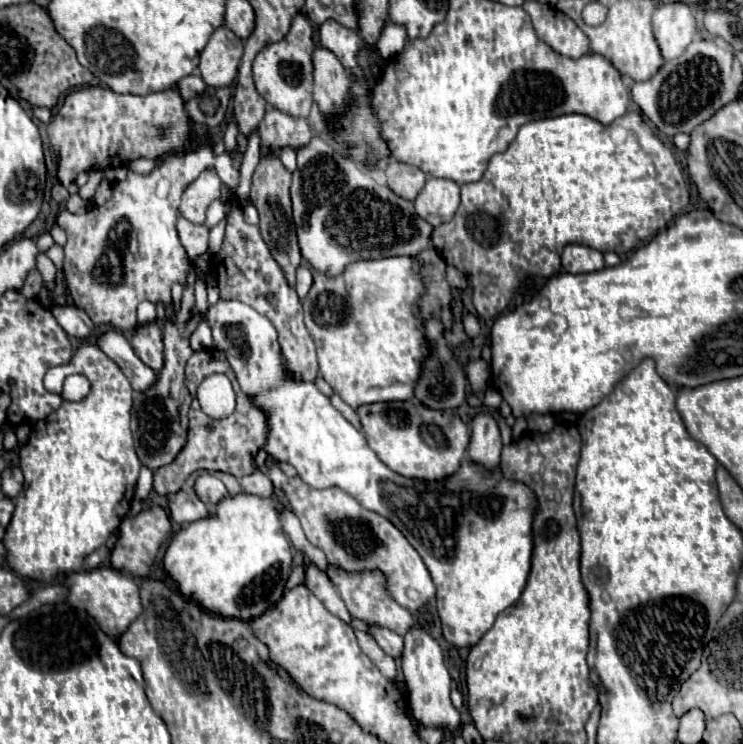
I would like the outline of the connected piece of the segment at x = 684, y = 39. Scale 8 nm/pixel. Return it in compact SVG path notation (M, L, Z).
M662 4L652 16L652 30L664 62L676 60L696 36L696 20L686 4Z

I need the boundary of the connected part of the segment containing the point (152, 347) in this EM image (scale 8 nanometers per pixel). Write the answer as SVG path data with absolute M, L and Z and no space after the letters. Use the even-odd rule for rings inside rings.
M152 320L152 322L146 322L146 324L140 324L132 338L130 338L130 344L136 352L136 356L148 364L152 370L160 370L162 368L162 330L160 326Z

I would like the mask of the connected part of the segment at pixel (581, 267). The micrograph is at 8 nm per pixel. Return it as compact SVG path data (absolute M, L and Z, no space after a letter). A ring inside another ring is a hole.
M568 244L562 252L562 268L570 274L580 272L594 272L604 268L604 256L596 252L594 248L580 246L580 244Z

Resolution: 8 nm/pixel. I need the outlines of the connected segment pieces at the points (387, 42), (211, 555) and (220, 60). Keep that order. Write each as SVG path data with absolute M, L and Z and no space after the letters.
M386 22L384 28L382 28L382 34L380 34L378 42L376 42L376 48L378 48L380 56L388 60L388 58L396 56L396 54L404 48L406 40L408 40L408 36L406 36L406 28L404 28L402 24Z
M246 492L226 496L216 504L214 514L182 528L164 554L164 568L178 582L180 592L224 618L250 620L274 606L286 592L292 566L292 542L282 530L276 502L284 498Z
M220 26L212 32L208 44L200 52L200 76L208 86L228 86L238 74L240 58L242 40L226 26Z

